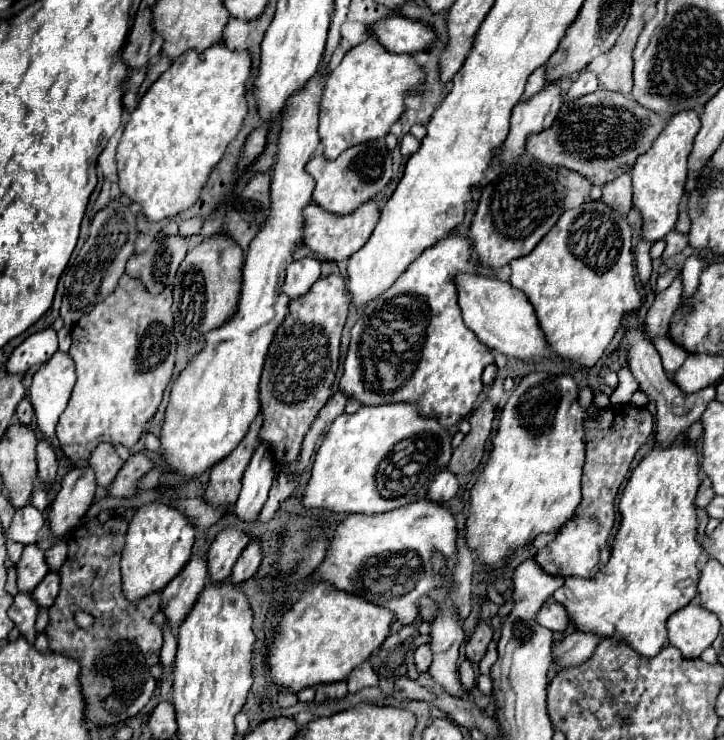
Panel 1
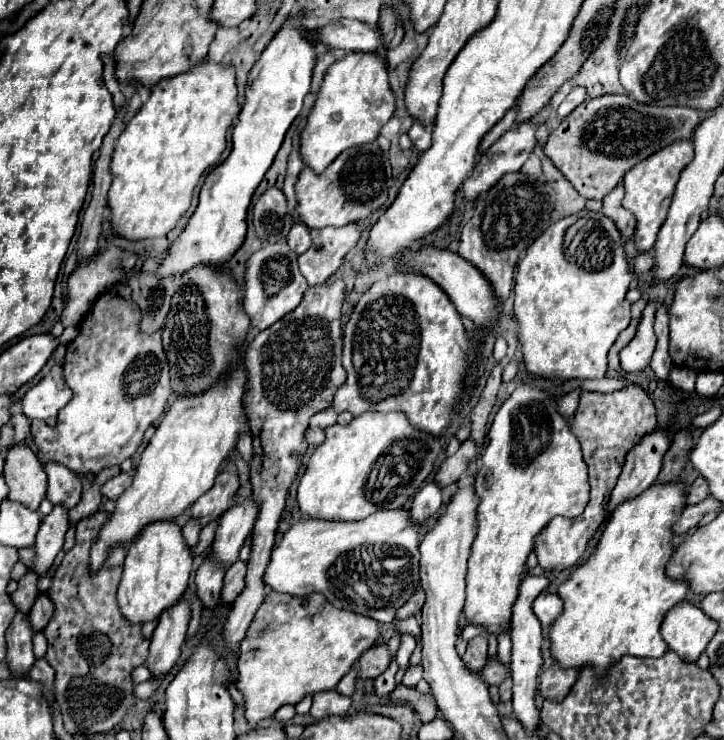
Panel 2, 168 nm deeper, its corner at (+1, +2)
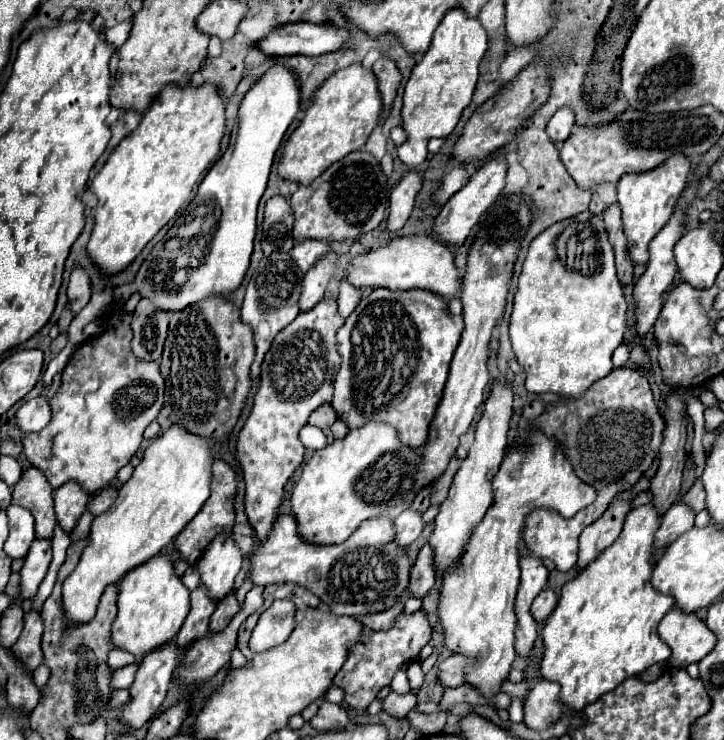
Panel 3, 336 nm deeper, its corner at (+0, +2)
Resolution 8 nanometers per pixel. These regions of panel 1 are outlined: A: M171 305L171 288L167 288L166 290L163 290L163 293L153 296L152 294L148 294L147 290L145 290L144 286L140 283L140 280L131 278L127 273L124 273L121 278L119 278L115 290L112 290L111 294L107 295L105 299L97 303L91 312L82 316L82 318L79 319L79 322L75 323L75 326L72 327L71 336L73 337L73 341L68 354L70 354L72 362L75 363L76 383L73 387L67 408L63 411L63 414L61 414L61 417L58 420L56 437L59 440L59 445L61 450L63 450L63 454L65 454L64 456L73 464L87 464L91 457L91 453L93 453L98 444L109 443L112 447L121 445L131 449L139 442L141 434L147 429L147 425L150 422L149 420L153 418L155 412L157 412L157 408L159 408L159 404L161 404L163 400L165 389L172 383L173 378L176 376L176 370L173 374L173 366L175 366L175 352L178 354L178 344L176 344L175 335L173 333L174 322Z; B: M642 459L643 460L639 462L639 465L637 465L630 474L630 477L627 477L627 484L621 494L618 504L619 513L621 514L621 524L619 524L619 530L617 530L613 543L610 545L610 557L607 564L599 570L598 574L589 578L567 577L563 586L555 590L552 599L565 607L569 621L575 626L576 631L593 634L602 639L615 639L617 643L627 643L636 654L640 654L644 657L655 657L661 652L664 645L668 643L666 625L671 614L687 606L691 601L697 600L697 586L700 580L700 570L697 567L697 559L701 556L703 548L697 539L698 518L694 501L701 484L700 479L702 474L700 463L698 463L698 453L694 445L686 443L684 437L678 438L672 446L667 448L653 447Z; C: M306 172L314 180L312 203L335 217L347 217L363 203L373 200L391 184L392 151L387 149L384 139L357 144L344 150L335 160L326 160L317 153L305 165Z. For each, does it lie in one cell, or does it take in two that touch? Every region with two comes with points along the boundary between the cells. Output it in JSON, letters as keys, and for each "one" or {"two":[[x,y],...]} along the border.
{"A":"one","B":"one","C":"one"}

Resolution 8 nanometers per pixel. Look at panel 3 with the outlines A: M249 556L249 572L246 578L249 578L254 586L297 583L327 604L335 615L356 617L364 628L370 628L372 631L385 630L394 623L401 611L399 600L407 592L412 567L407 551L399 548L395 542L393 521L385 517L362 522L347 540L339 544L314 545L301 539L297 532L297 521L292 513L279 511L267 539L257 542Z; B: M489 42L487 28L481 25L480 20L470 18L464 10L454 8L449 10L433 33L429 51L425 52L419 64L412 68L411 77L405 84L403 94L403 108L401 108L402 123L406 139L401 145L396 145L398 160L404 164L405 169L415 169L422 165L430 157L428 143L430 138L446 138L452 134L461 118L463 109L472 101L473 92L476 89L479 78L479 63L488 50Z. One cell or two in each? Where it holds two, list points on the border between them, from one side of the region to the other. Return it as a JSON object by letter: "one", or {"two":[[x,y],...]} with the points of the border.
{"A":{"two":[[398,602],[382,611],[370,612],[356,617]]},"B":"one"}

